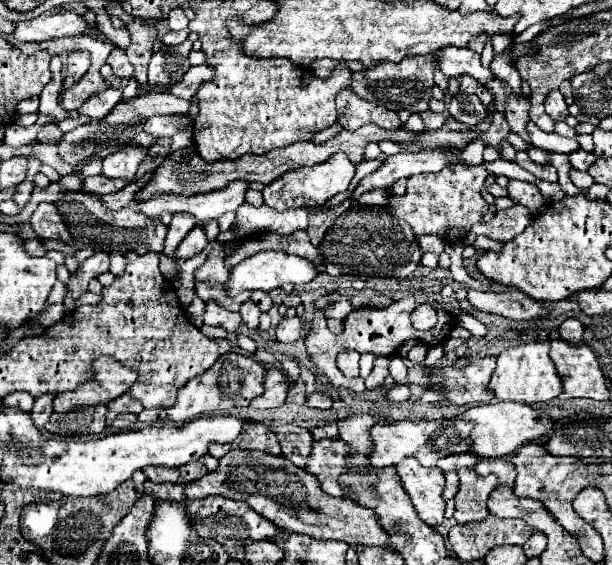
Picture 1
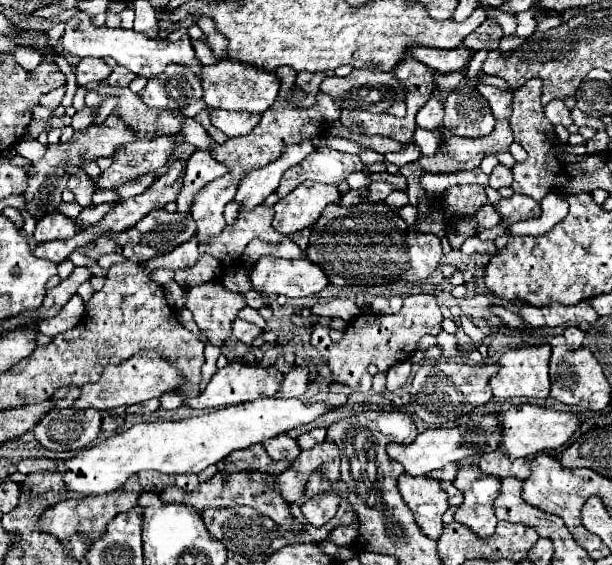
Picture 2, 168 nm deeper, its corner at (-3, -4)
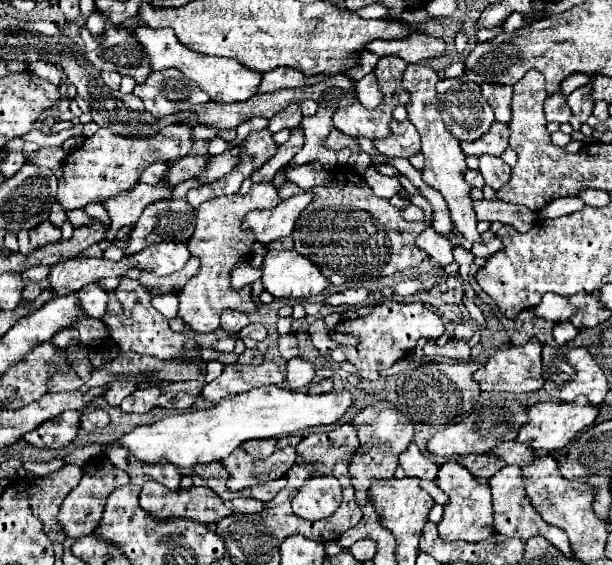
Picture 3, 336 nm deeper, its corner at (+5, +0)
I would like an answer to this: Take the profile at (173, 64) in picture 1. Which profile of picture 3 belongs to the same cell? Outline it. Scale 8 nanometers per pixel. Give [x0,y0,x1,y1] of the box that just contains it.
[133,69,209,117]

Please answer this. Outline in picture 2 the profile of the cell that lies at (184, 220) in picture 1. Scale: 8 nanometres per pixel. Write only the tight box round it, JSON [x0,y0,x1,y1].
[177,151,229,213]

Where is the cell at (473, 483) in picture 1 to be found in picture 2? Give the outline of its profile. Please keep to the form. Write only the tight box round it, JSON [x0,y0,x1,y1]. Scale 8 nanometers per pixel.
[453,465,501,537]

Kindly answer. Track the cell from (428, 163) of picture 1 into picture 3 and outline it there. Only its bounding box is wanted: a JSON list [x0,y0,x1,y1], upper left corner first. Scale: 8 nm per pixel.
[461,121,509,157]

